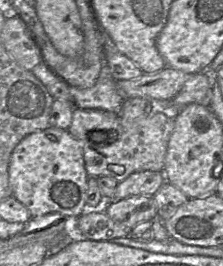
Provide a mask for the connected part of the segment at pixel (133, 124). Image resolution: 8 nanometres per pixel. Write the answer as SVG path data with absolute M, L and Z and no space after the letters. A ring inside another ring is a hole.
M78 109L72 113L69 134L82 146L85 170L89 177L111 177L121 182L130 174L140 171L163 171L168 142L174 128L174 119L162 112L147 118L124 119L119 114L100 109ZM108 165L124 167L124 172L116 175L108 170Z

